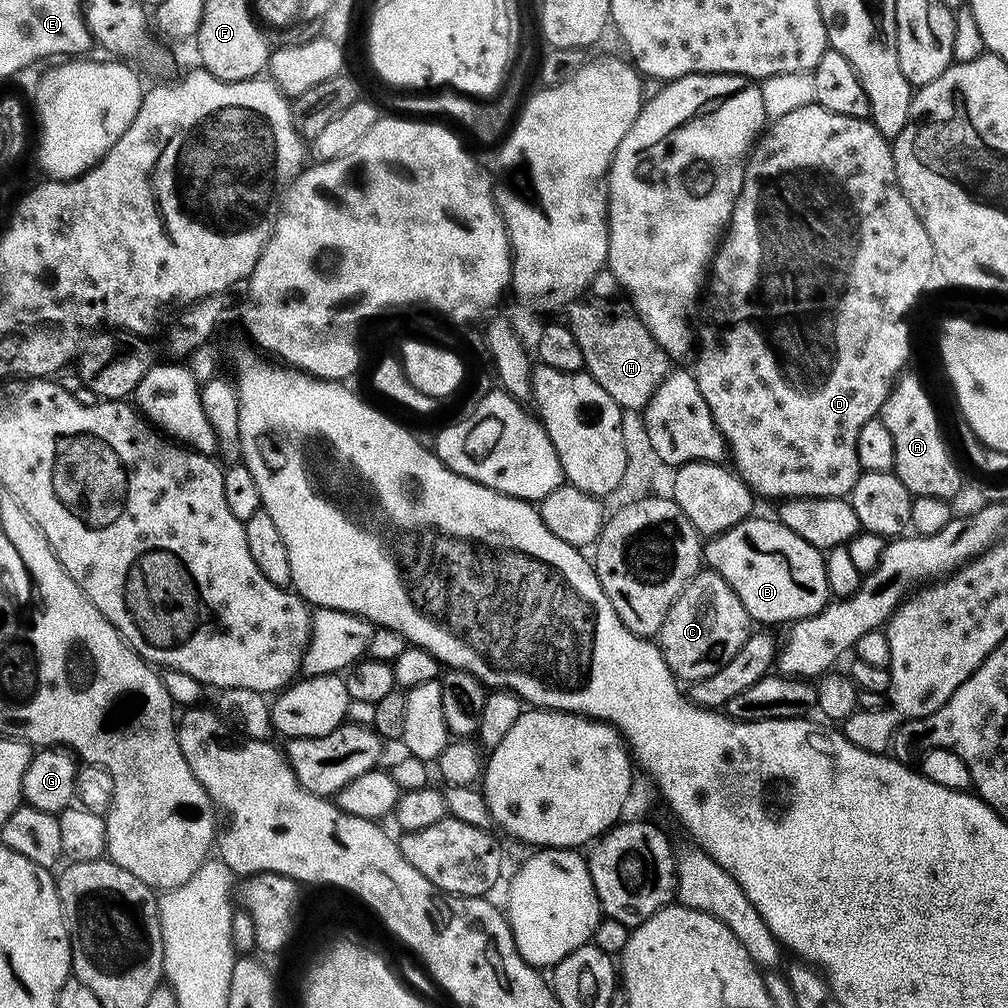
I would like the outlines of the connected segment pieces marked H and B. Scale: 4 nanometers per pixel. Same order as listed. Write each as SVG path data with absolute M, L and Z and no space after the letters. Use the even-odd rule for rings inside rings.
M602 270L592 280L590 295L581 299L571 309L573 312L570 327L574 338L578 338L578 346L582 346L584 367L598 382L598 386L602 386L602 390L606 390L606 394L610 394L610 398L614 398L614 402L622 410L629 410L628 408L642 410L647 406L654 390L658 390L658 386L667 378L670 361L666 350L662 346L658 346L654 334L644 323L643 316L636 311L631 299L625 298L621 292L620 281L617 280L614 273L611 270Z
M752 514L747 519L730 526L725 532L711 537L704 544L703 563L711 571L716 572L738 594L742 606L746 606L749 621L760 626L772 626L768 624L791 625L802 618L810 618L818 614L830 603L828 591L826 566L824 565L825 553L819 548L810 546L806 538L798 538L794 530L790 530L785 524L775 518L767 520L764 516Z

